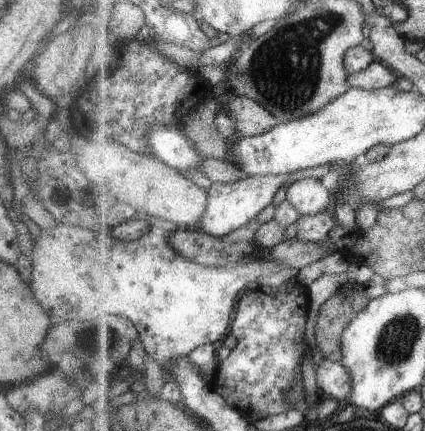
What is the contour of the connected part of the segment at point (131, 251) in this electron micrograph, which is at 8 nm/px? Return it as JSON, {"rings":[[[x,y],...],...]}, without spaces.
{"rings":[[[152,218],[149,220],[153,223],[152,232],[149,235],[146,235],[143,239],[134,242],[118,240],[109,231],[96,231],[88,229],[87,227],[64,224],[58,221],[55,221],[49,229],[41,229],[41,234],[34,236],[40,237],[36,239],[36,242],[33,242],[32,240],[33,247],[29,256],[30,259],[32,259],[32,271],[30,271],[30,283],[28,285],[34,295],[34,300],[49,316],[52,324],[60,324],[69,320],[92,320],[97,317],[129,318],[139,330],[141,336],[140,349],[148,353],[148,355],[154,360],[158,361],[160,365],[165,365],[168,360],[175,356],[190,356],[190,353],[192,353],[194,349],[199,349],[201,346],[224,343],[224,341],[228,339],[228,331],[230,331],[230,327],[232,327],[232,315],[234,315],[234,309],[237,309],[236,297],[240,297],[242,293],[246,293],[246,289],[250,287],[250,283],[252,283],[252,285],[262,285],[262,283],[264,283],[265,286],[278,288],[279,286],[283,286],[284,284],[295,280],[296,275],[298,275],[297,270],[286,268],[281,264],[273,263],[271,260],[266,261],[264,256],[261,256],[261,259],[253,258],[249,261],[238,262],[232,268],[206,266],[195,263],[194,261],[185,259],[171,247],[171,242],[169,241],[171,234],[180,229],[180,227],[170,221],[165,221],[159,218],[154,219],[154,221],[152,221]]]}

